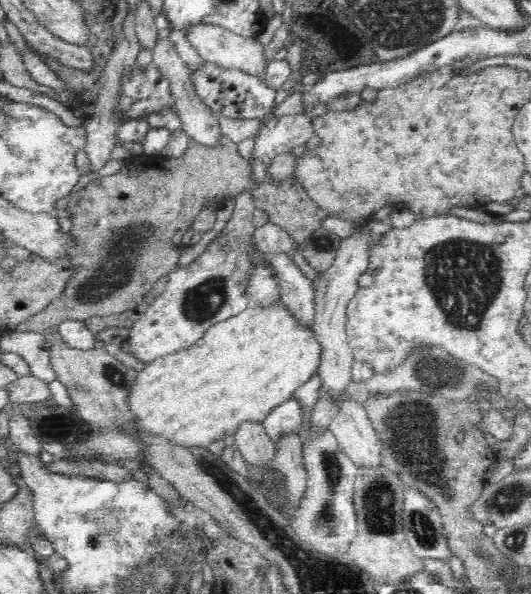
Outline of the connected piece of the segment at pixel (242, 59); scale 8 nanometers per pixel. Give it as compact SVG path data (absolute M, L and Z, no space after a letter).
M198 24L194 28L188 28L188 32L185 33L185 38L197 50L205 62L212 62L222 70L232 70L232 68L235 68L236 70L241 70L241 72L248 76L264 80L265 70L271 60L268 59L266 49L264 49L262 43L254 39L238 36L211 24Z

